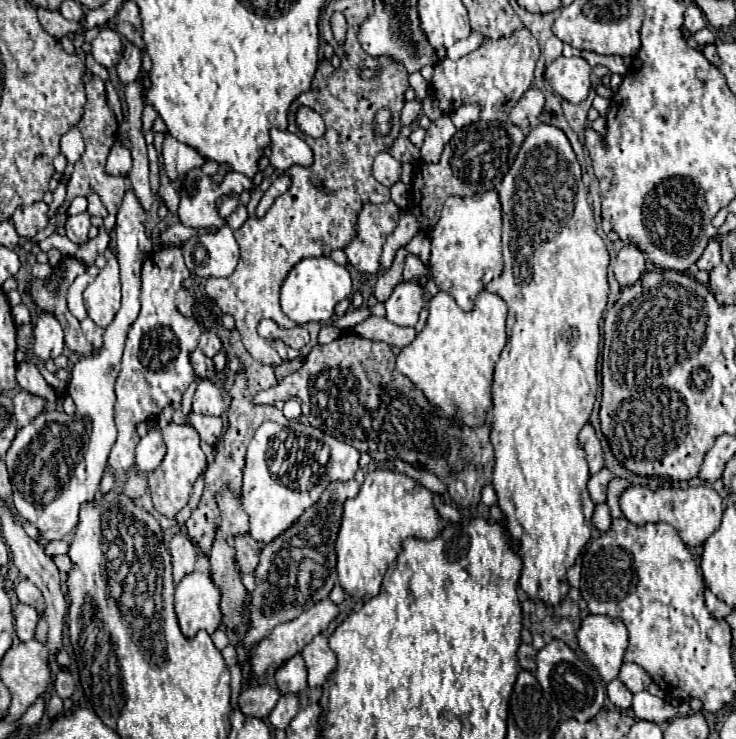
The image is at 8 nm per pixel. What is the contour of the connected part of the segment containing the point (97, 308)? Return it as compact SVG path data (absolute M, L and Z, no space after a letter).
M110 249L104 252L108 265L100 271L100 275L84 289L84 305L88 317L98 327L108 327L120 307L120 277L118 277L118 261Z

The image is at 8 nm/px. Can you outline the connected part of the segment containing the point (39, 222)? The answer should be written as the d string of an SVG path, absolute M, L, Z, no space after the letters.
M40 201L30 207L18 207L12 215L12 223L20 237L30 239L48 225L48 205Z

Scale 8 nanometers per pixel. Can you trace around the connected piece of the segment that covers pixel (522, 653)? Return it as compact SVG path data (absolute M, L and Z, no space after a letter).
M520 645L520 649L518 649L518 661L520 661L520 667L522 669L526 669L526 671L530 671L530 673L534 673L536 671L536 649L532 647L532 645Z

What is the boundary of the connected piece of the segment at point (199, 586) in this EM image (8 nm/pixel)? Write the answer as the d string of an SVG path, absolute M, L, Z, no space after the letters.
M208 573L186 575L174 593L174 609L184 637L192 639L198 631L214 633L222 621L218 611L218 589Z

